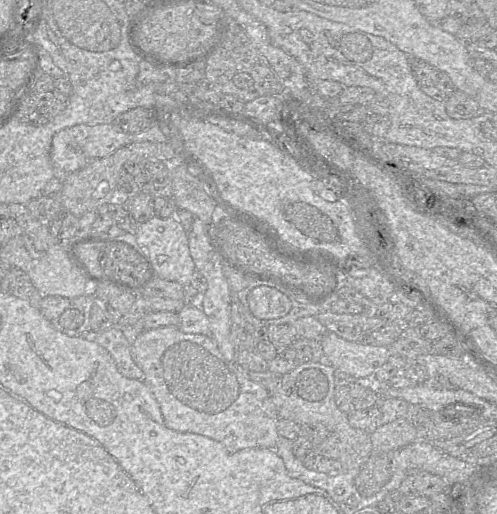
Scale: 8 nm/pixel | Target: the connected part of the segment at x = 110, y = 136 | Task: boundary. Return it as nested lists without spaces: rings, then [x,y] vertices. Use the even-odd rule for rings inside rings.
[[[114,124],[85,125],[70,127],[74,144],[88,160],[104,158],[116,150],[132,143],[131,135]]]

